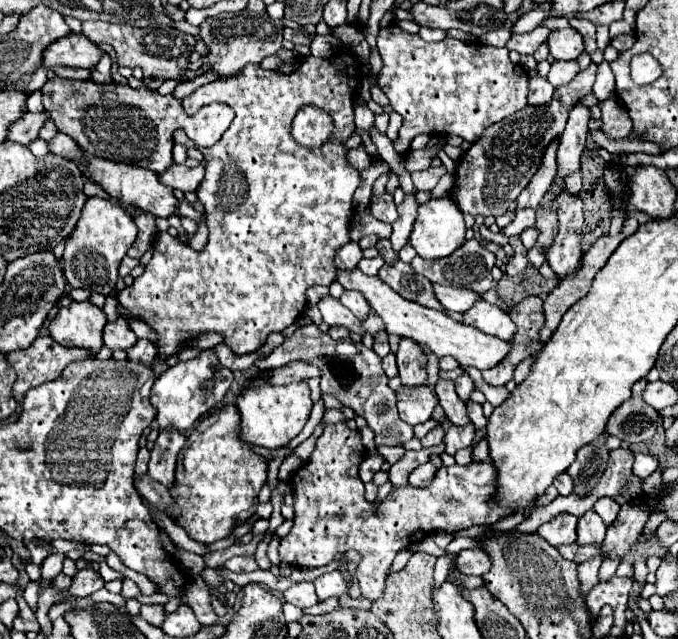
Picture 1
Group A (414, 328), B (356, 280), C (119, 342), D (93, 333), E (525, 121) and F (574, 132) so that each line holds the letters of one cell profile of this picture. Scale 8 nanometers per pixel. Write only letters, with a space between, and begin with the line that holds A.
A B
C
D
E
F

